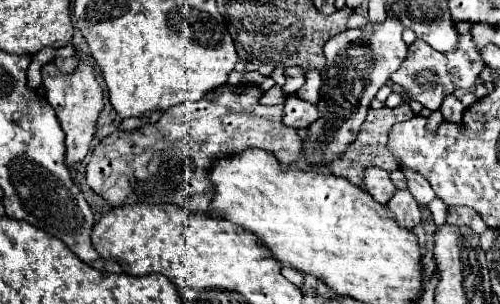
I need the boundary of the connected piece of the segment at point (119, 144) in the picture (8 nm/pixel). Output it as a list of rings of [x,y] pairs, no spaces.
[[[221,85],[215,89],[215,97],[211,101],[201,99],[197,103],[183,103],[167,109],[157,123],[147,123],[133,131],[117,131],[105,137],[99,145],[95,145],[89,163],[85,165],[87,185],[109,201],[113,207],[123,203],[175,203],[189,213],[205,213],[209,211],[211,201],[211,181],[207,181],[205,173],[215,163],[215,159],[243,151],[245,147],[261,147],[271,151],[283,167],[293,163],[301,149],[303,139],[297,135],[297,129],[287,127],[283,123],[283,105],[265,107],[261,105],[263,91],[257,85]]]

